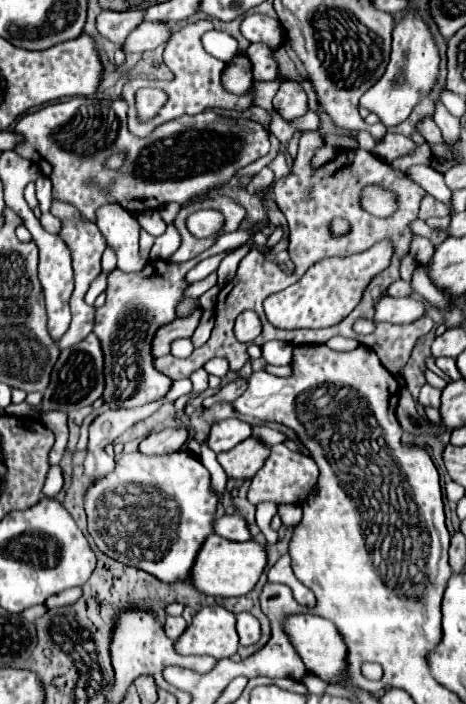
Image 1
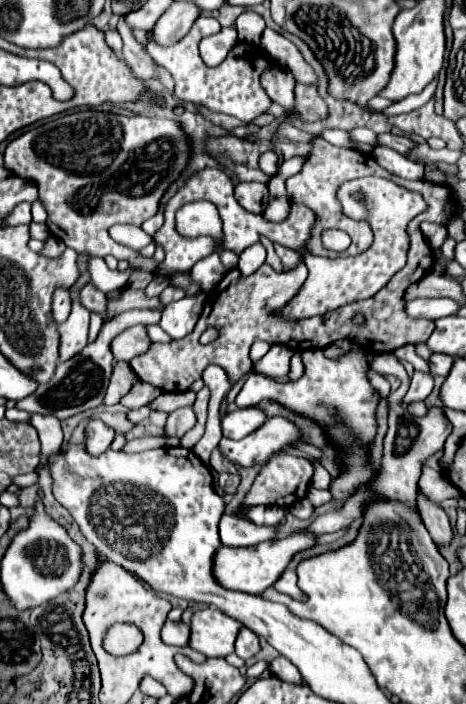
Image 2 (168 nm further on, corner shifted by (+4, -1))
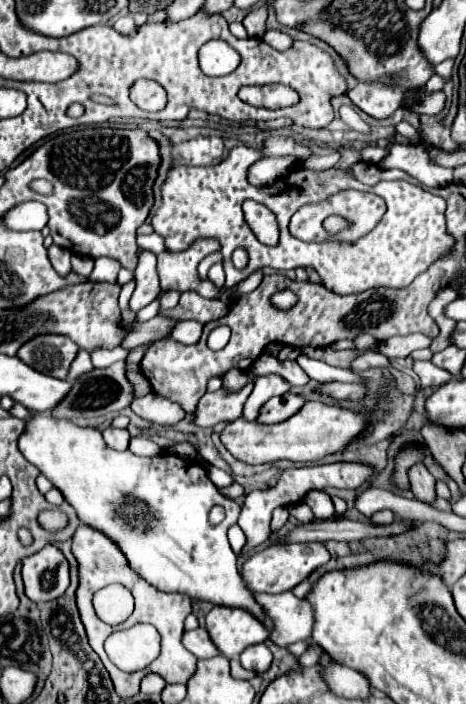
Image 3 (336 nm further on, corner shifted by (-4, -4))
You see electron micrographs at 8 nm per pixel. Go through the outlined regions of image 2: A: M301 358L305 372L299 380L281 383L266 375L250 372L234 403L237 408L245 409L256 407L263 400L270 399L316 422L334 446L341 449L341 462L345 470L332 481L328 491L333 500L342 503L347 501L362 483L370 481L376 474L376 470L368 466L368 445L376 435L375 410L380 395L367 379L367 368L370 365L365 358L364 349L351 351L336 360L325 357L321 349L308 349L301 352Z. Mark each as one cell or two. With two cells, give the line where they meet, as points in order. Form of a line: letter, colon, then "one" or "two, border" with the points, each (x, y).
A: one

